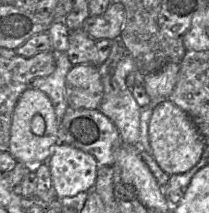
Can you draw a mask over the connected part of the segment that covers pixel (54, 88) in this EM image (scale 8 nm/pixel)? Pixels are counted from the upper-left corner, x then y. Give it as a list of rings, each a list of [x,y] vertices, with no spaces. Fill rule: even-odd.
[[[56,52],[56,68],[54,72],[46,77],[35,78],[31,87],[39,89],[50,99],[60,125],[64,117],[68,103],[65,94],[65,79],[73,67],[66,52]]]

